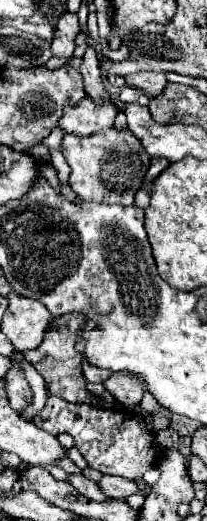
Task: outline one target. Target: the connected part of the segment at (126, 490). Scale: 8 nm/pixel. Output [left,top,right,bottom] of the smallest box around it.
[97,476,141,498]

